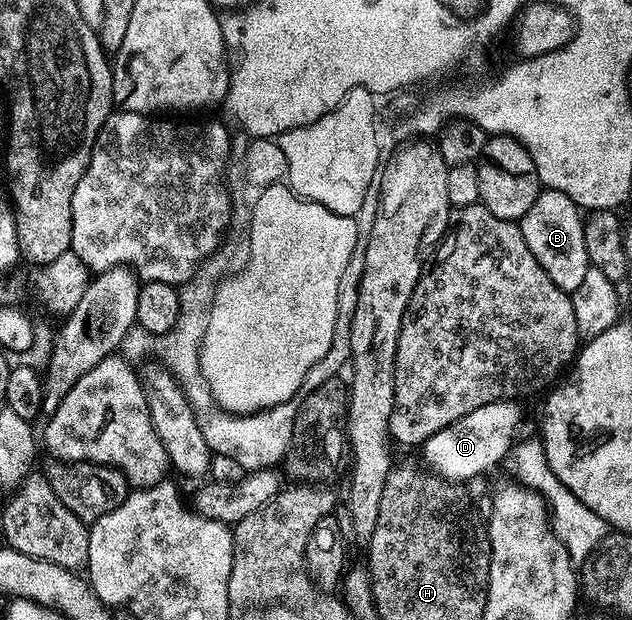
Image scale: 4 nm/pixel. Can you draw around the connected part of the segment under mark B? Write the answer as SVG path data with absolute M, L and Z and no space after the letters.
M542 188L535 203L531 203L531 207L519 221L523 239L527 247L531 247L531 255L539 259L543 271L547 271L547 275L551 275L554 283L567 294L573 294L579 287L590 267L587 246L584 243L586 222L580 215L582 216L579 206L567 199L563 191Z

